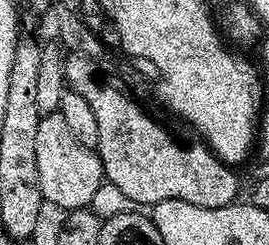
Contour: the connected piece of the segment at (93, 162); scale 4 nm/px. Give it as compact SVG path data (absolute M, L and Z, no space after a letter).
M58 110L43 114L40 129L36 129L36 173L40 179L40 193L47 204L63 207L63 212L89 208L90 202L104 182L102 159L97 150L80 145Z

